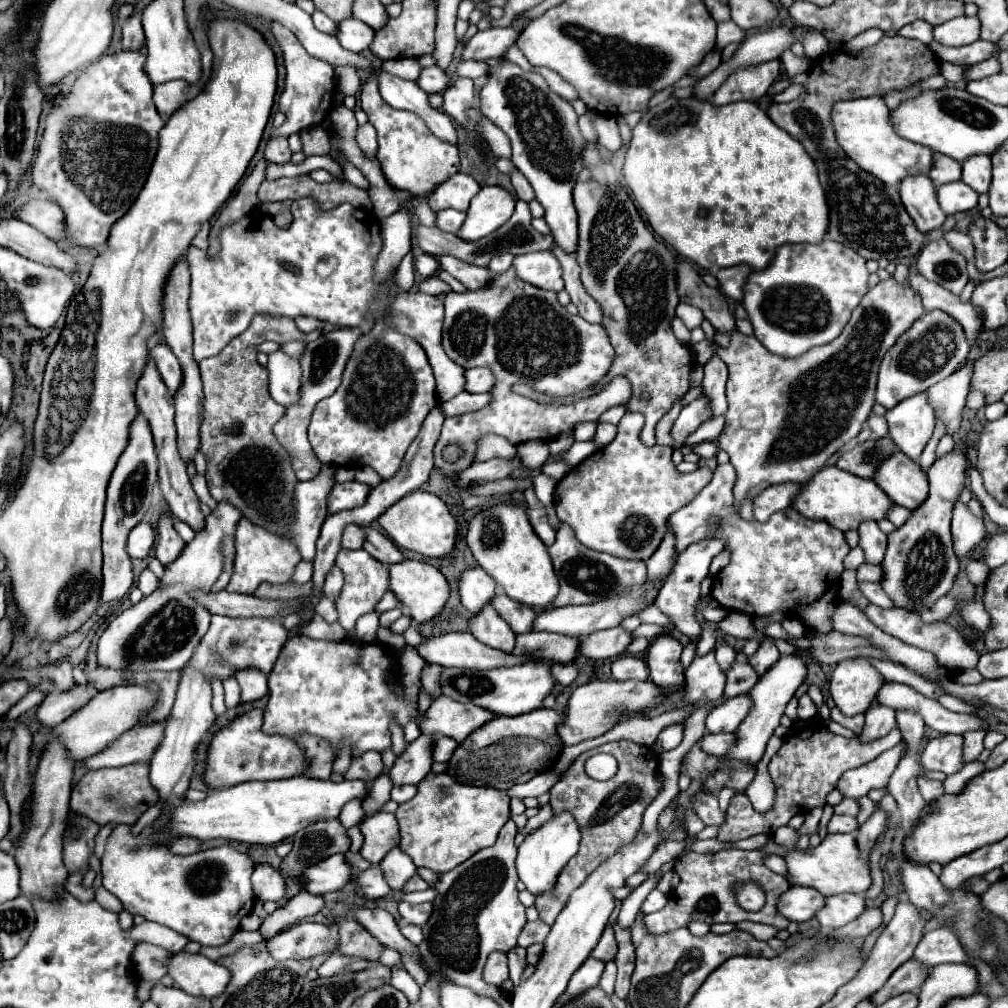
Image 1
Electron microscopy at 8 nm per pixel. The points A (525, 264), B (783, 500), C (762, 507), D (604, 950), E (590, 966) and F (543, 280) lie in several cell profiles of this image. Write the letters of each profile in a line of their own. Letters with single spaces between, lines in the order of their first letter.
A F
B C
D
E

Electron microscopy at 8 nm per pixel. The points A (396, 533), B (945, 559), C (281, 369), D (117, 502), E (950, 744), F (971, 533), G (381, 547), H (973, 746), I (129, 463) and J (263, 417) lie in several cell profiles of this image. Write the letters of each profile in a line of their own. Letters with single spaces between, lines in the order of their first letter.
A
B
C
D I
E
F
G
H
J

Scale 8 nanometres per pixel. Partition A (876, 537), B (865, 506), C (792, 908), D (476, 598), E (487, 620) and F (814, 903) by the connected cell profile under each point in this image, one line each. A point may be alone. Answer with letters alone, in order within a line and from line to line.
A
B
C F
D
E

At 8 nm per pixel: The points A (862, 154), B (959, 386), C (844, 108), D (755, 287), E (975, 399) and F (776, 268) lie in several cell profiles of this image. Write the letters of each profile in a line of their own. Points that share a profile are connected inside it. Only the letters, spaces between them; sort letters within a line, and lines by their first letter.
A C
B
D F
E

